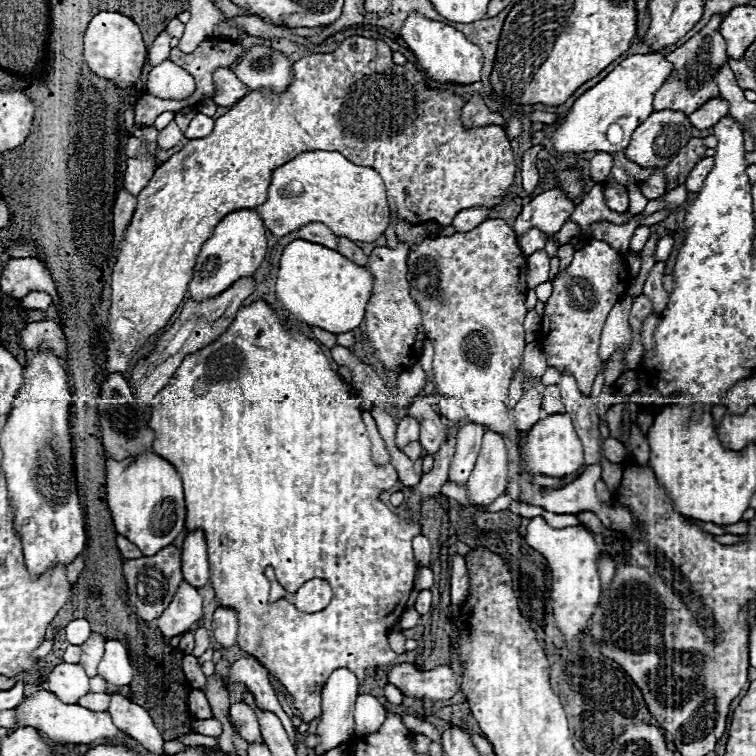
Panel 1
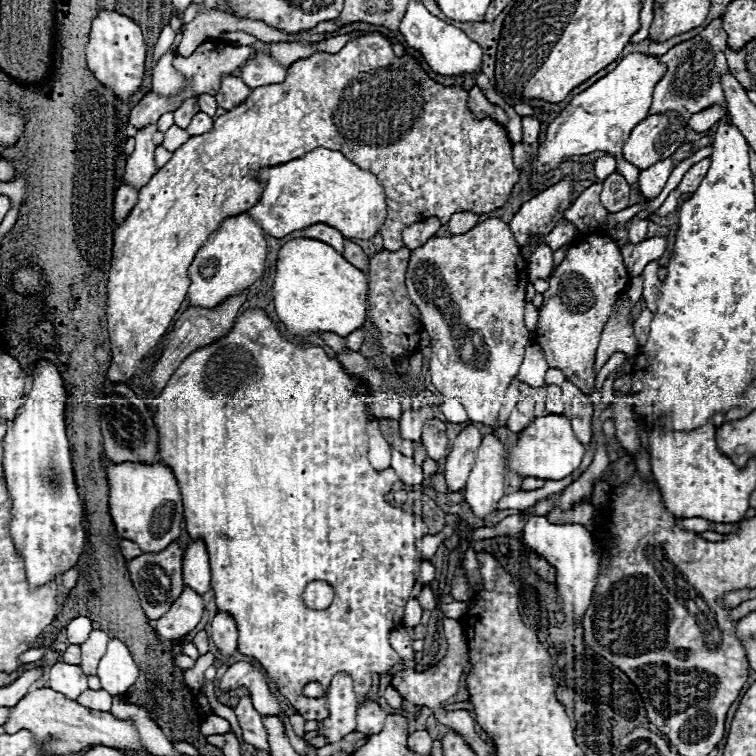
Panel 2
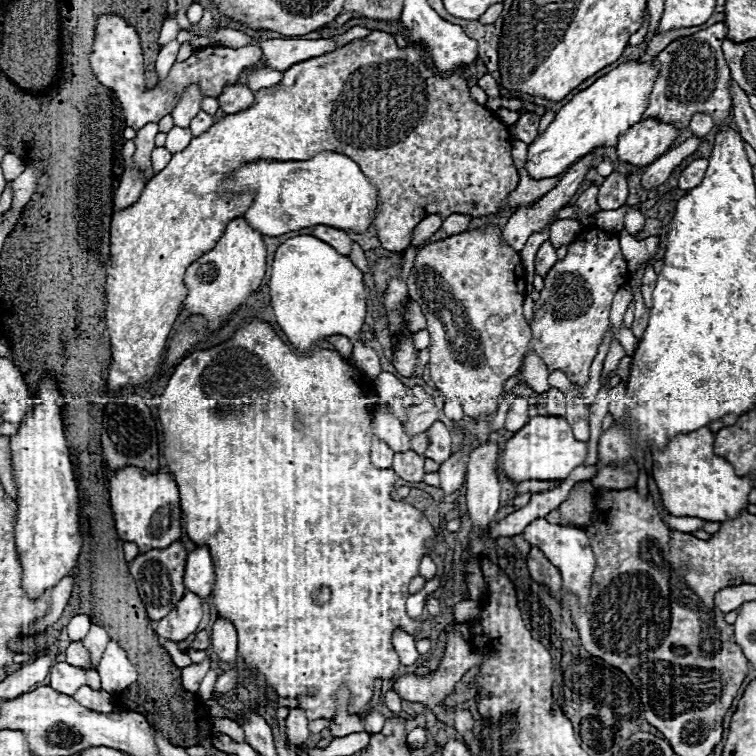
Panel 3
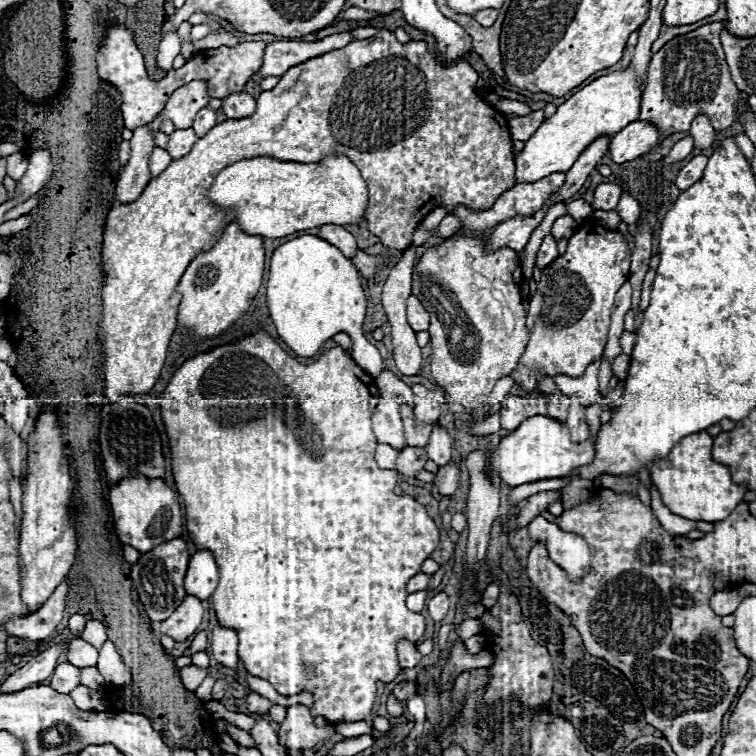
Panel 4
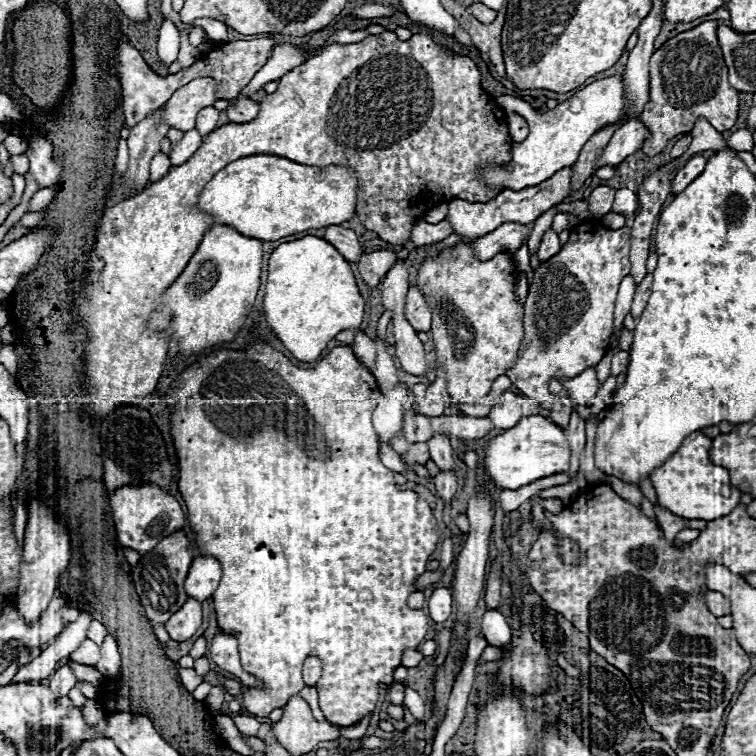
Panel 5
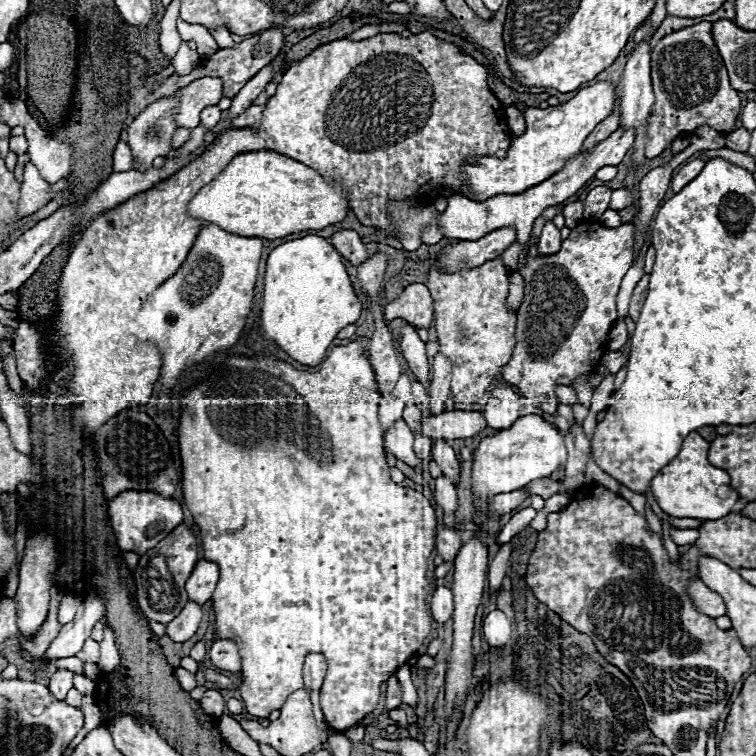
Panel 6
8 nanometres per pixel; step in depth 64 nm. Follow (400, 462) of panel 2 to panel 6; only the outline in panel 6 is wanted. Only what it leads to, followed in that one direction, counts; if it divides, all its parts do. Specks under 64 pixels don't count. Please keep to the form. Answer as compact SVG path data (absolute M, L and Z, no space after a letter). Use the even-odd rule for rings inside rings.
M416 436L414 440L414 452L420 460L428 460L430 454L432 454L432 438L426 438L426 436Z

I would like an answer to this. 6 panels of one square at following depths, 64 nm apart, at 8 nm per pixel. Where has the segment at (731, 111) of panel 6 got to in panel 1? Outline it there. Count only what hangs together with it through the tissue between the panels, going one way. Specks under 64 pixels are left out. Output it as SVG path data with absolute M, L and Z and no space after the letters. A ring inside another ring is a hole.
M722 14L712 16L710 22L696 36L692 36L686 44L682 44L680 48L676 48L674 52L670 52L666 56L666 60L672 62L672 72L654 96L654 112L676 110L676 112L684 112L686 116L690 116L692 112L696 112L696 108L700 108L700 104L706 104L708 100L720 96L714 76L728 60L726 40L724 40L724 36L720 36L722 18L724 18Z

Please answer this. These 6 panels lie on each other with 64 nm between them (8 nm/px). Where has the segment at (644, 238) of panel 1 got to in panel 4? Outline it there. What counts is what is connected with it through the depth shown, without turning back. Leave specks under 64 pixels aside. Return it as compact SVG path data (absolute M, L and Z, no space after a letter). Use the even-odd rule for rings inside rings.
M622 192L620 196L620 202L616 206L616 212L620 214L620 218L626 222L626 224L636 224L640 220L640 204L638 200L628 194L628 192Z

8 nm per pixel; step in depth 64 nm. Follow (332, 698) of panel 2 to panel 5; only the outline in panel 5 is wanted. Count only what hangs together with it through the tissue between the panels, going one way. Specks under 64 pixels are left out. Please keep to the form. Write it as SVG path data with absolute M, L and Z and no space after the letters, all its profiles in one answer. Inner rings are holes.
M352 724L352 726L348 726L348 728L340 728L340 734L342 734L344 738L358 740L364 738L366 730L368 730L368 724Z

